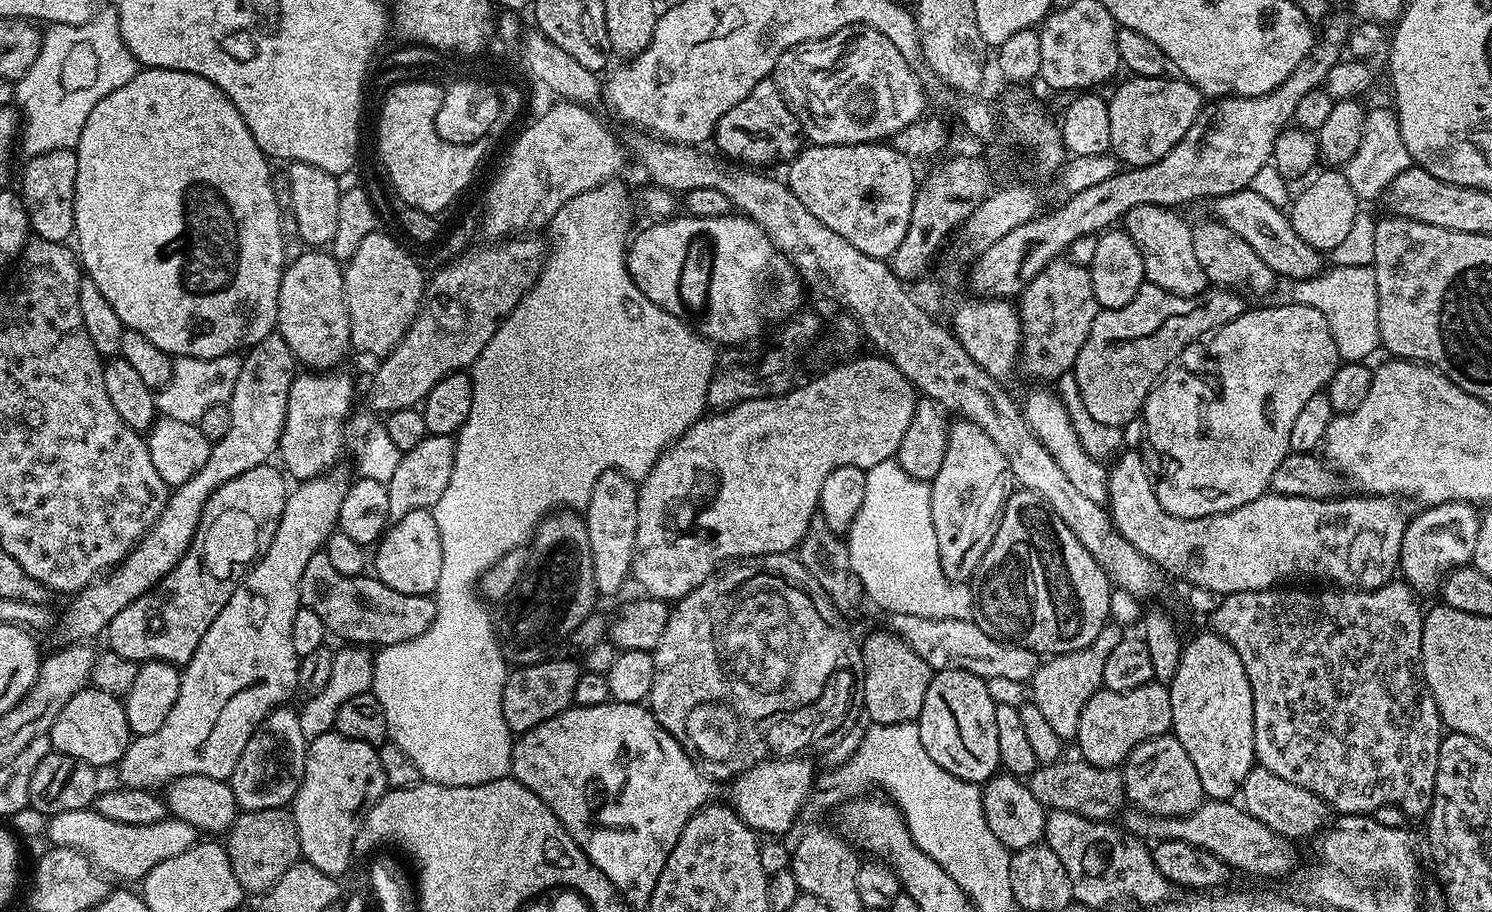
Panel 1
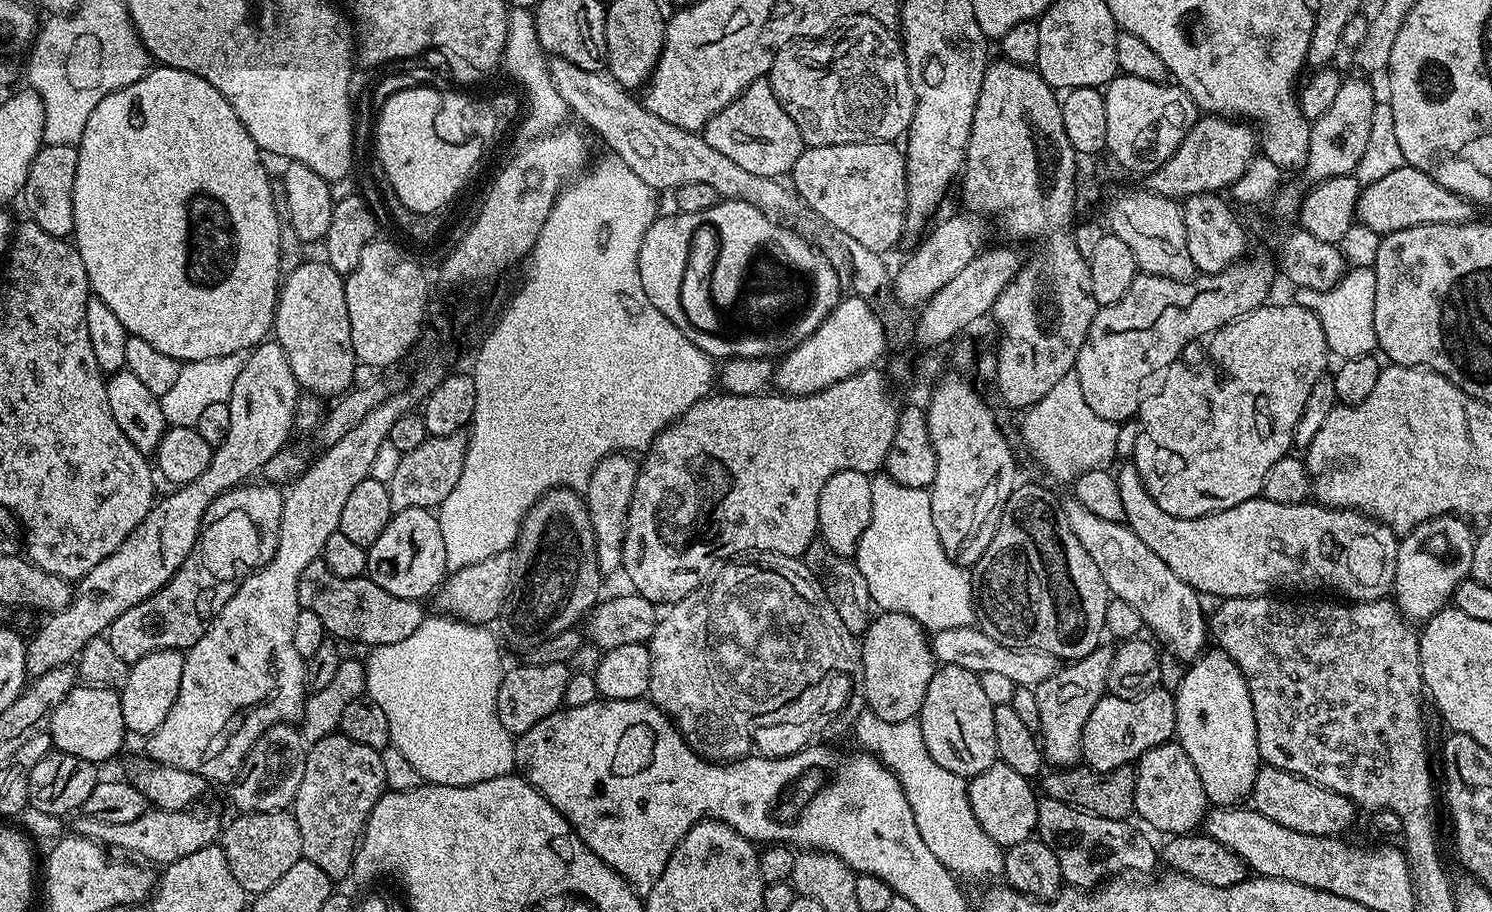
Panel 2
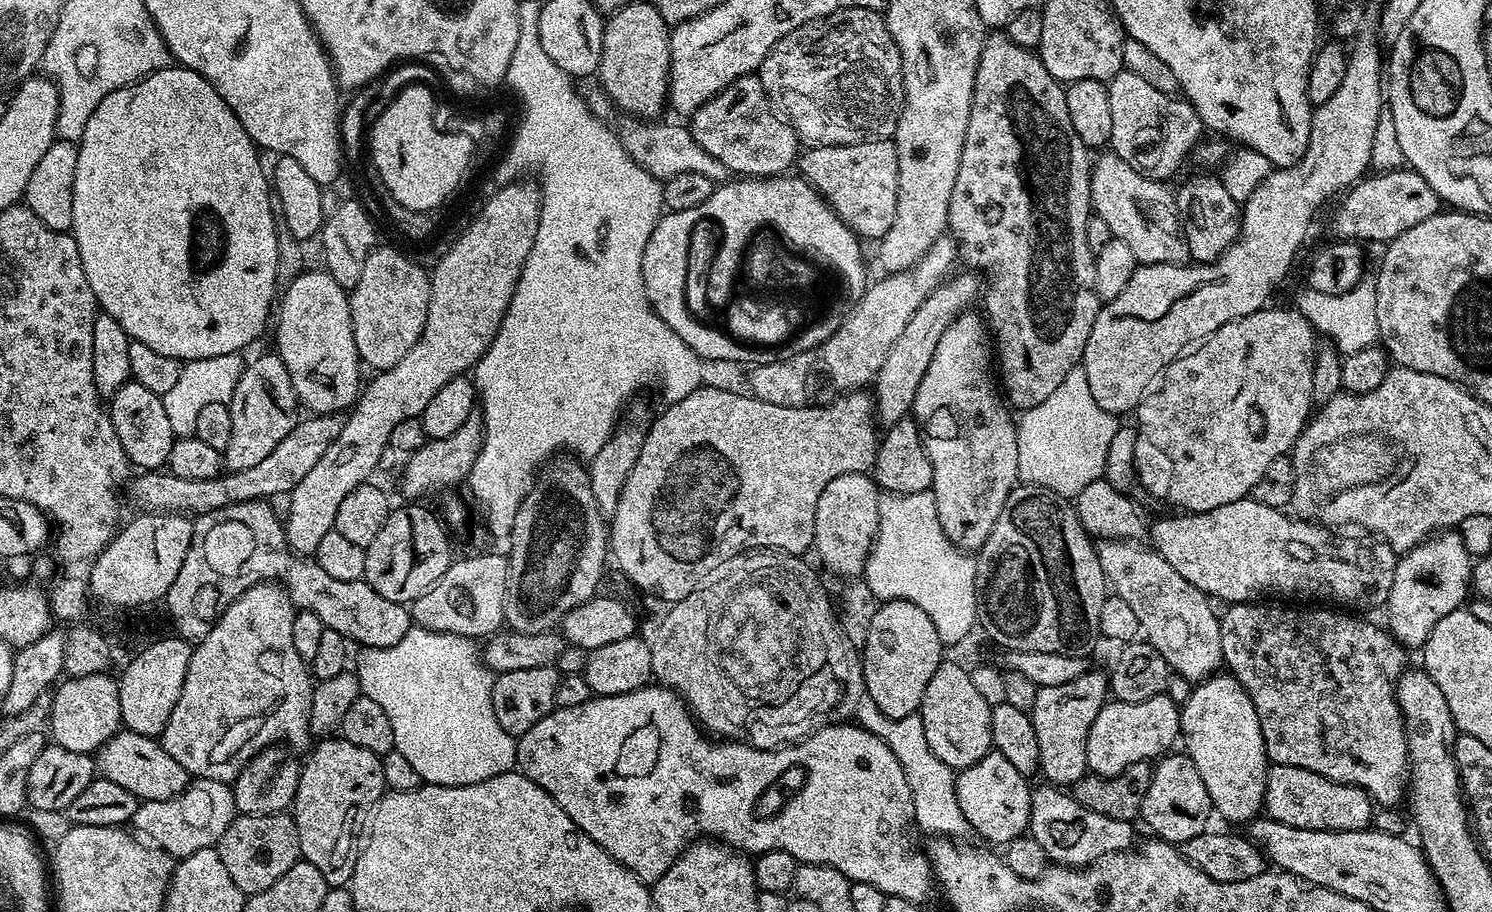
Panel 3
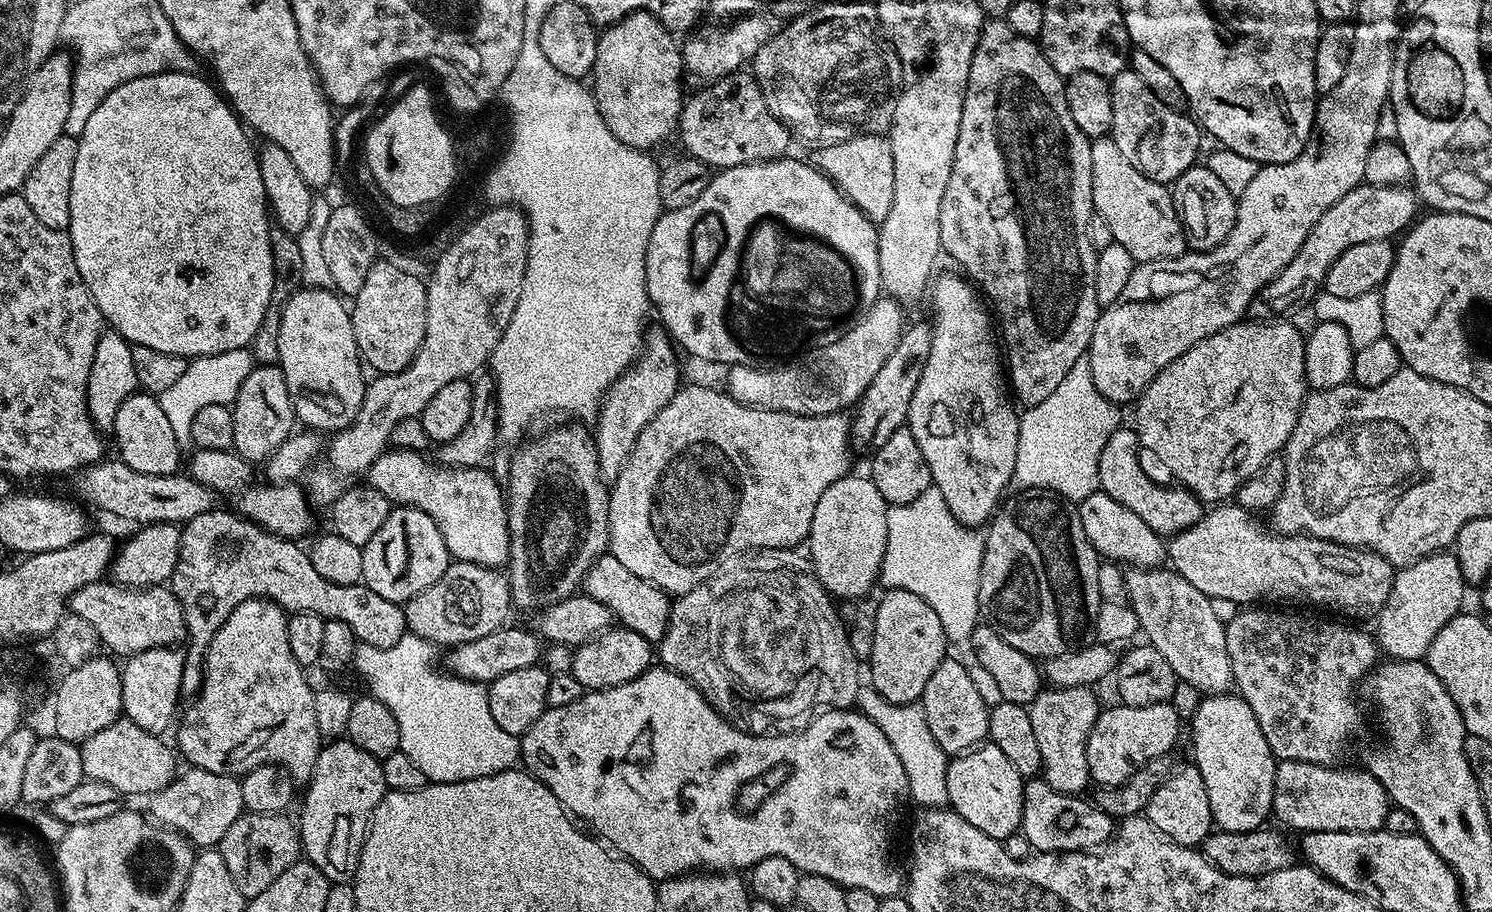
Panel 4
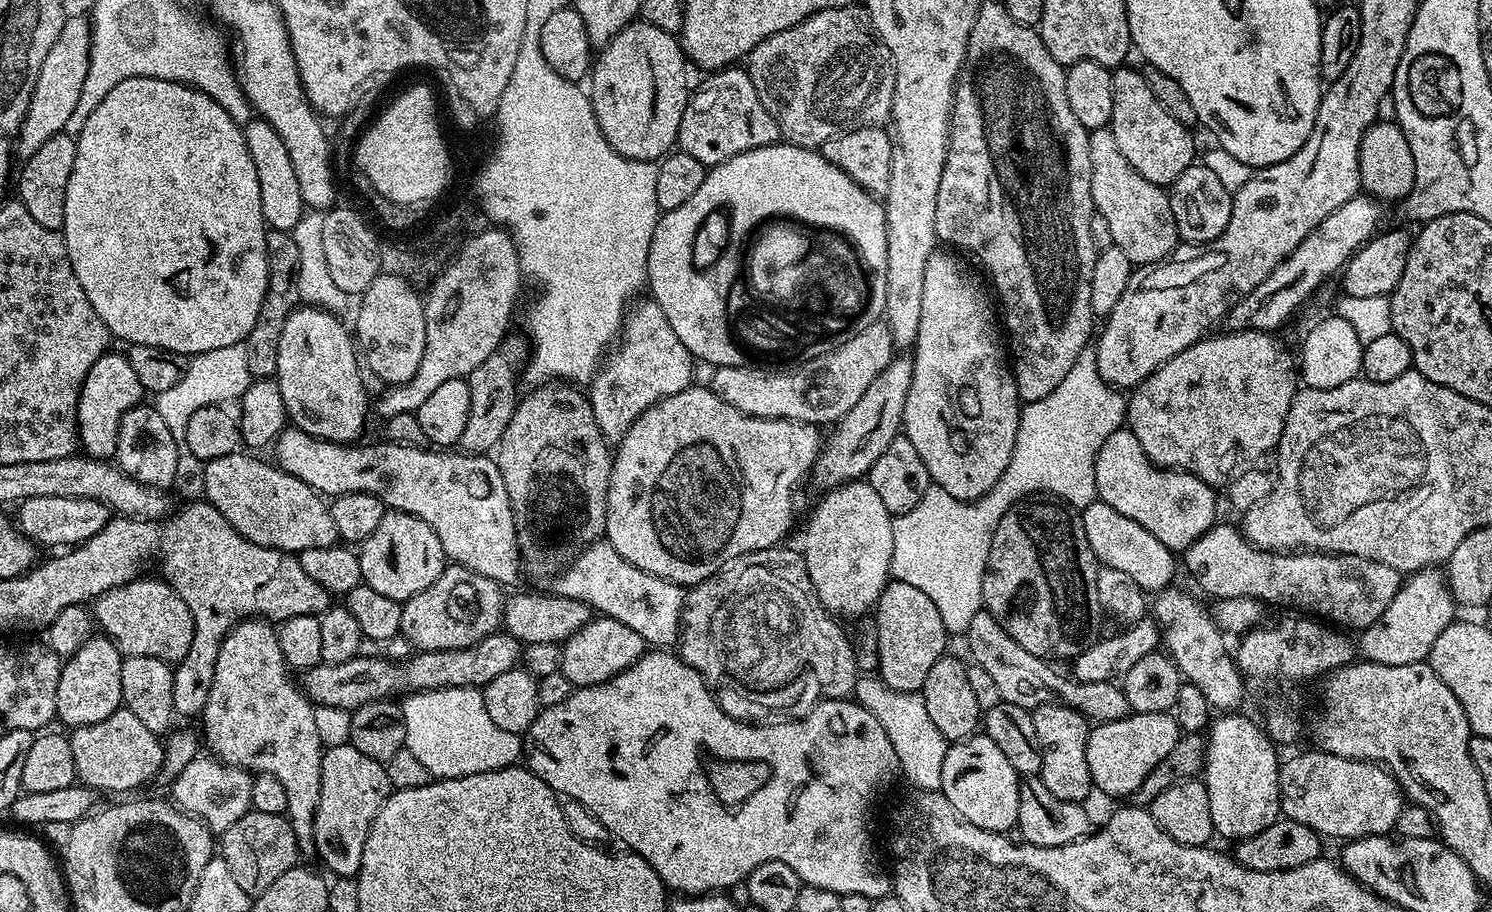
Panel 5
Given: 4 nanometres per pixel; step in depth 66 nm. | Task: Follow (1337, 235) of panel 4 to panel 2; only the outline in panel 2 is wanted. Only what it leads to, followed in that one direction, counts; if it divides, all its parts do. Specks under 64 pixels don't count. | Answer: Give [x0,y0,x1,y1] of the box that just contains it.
[1355,167,1474,234]

